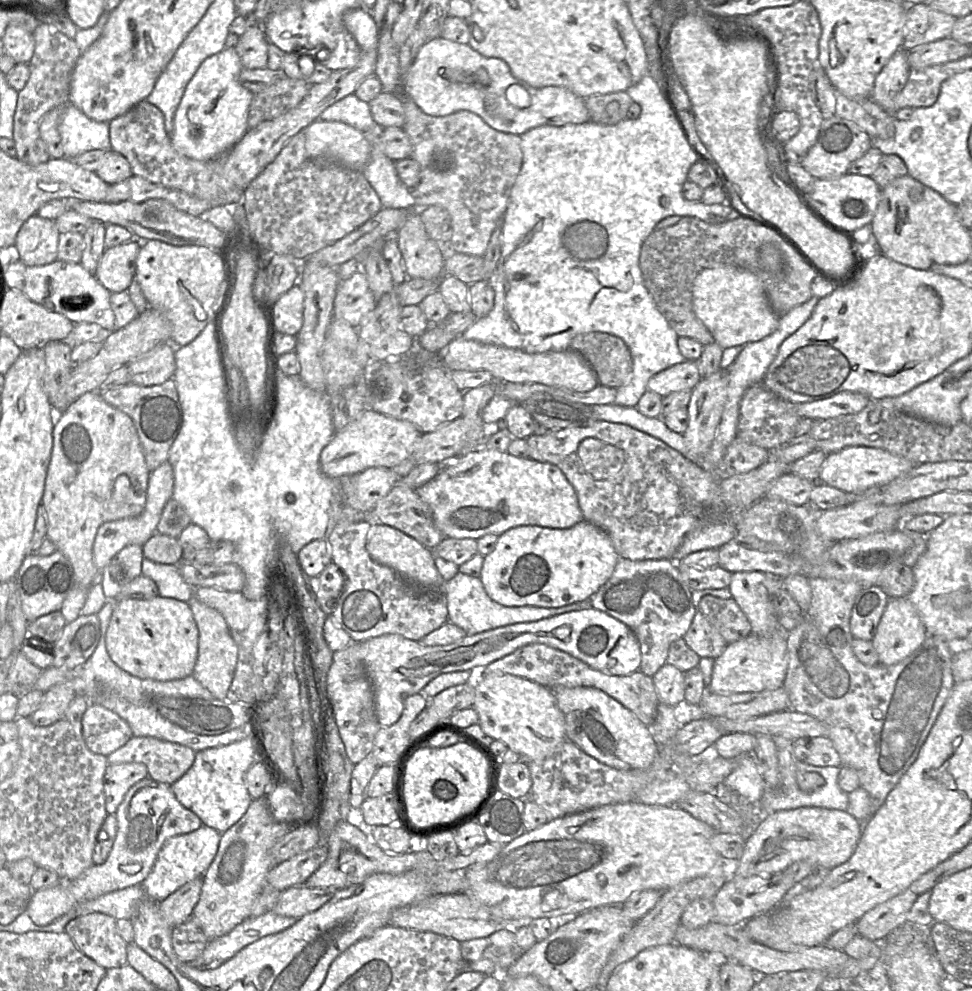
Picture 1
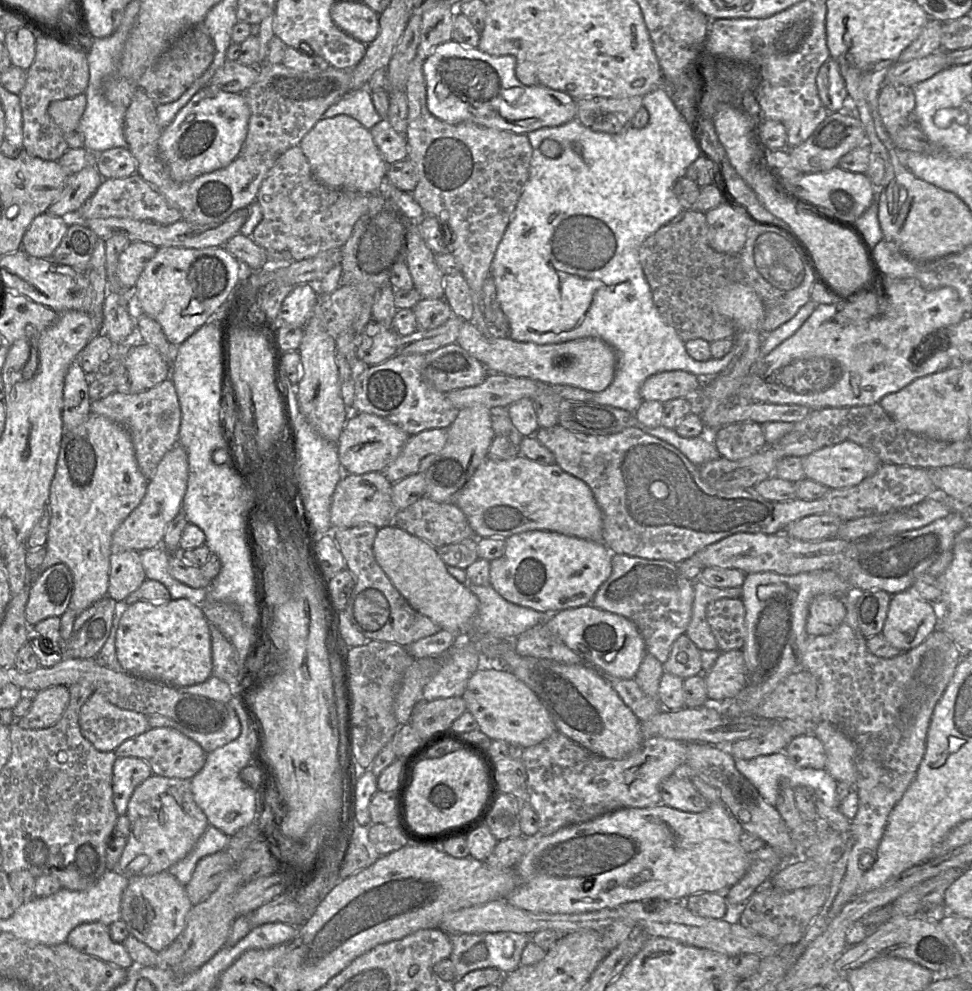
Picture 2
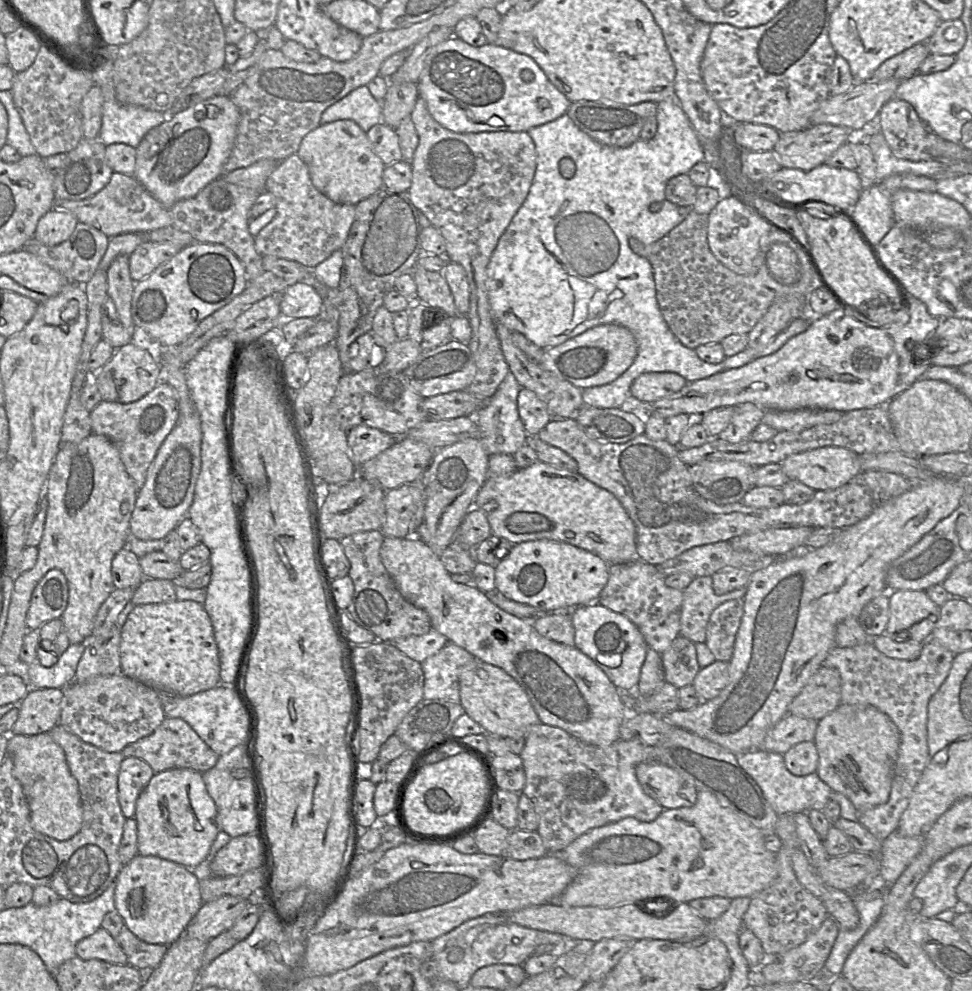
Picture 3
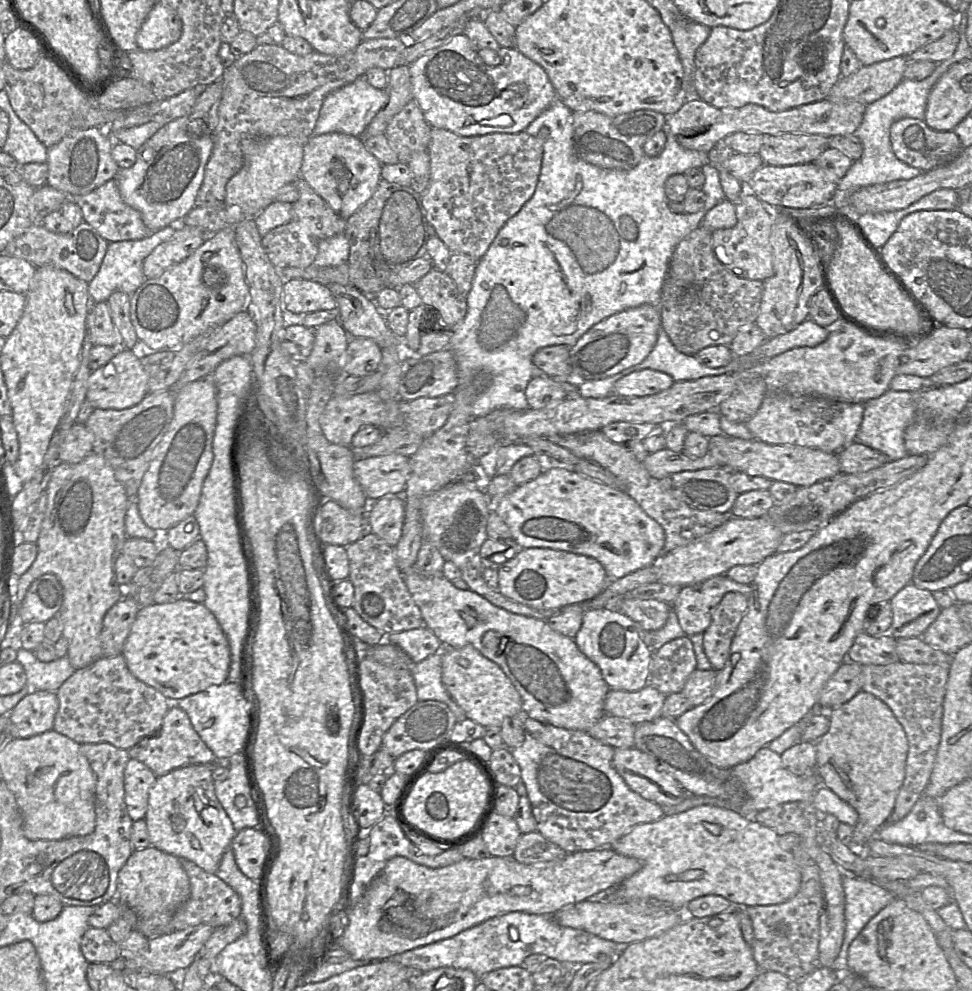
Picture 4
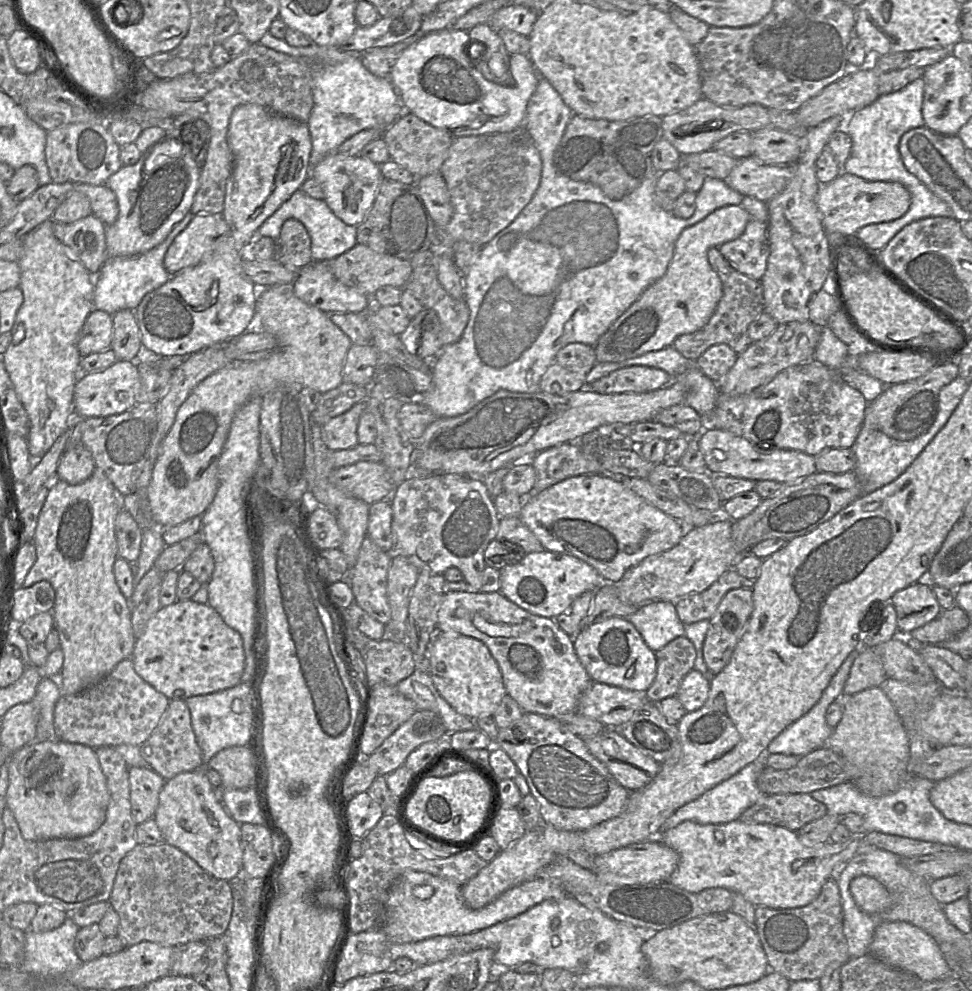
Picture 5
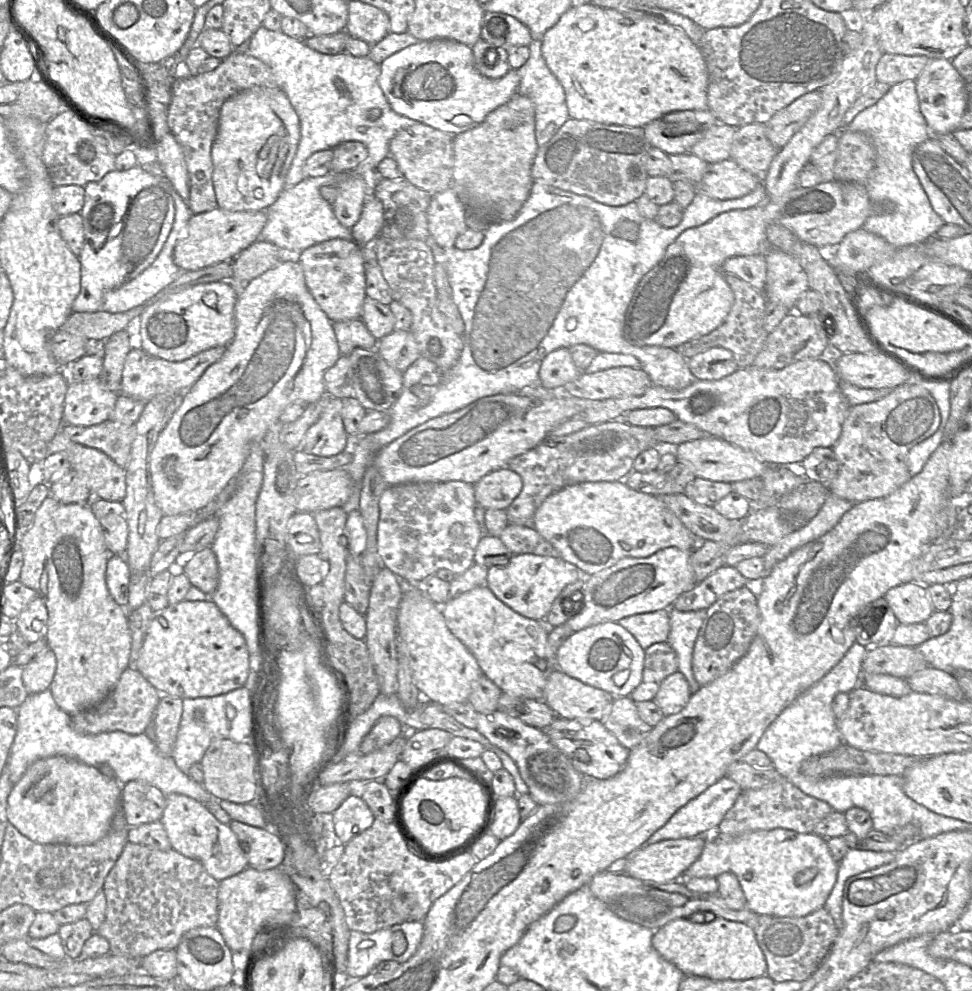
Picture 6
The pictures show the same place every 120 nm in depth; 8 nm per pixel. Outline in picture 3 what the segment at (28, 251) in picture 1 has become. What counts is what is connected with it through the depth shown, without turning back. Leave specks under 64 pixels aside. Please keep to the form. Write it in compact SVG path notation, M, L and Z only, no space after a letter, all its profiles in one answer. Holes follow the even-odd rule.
M50 209L39 219L33 237L46 246L56 246L69 238L77 224L72 213Z

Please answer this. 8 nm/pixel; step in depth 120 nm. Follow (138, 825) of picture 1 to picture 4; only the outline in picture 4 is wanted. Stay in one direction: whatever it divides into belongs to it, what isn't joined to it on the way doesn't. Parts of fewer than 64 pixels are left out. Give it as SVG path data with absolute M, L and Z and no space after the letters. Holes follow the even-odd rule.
M229 758L216 759L213 763L186 765L157 777L156 782L149 790L148 808L144 818L150 846L179 859L187 859L207 873L215 874L224 852L231 848L232 841L237 833L215 795L212 780L212 772L218 766L229 769L229 764Z

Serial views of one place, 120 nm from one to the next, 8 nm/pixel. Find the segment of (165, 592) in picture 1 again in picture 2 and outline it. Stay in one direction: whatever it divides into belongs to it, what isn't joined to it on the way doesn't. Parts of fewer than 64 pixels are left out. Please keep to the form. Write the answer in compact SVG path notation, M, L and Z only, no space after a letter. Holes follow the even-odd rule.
M162 545L140 551L146 579L162 583L168 589L171 599L185 598L194 604L204 603L208 589L192 588L178 581L169 573L169 557L171 553Z

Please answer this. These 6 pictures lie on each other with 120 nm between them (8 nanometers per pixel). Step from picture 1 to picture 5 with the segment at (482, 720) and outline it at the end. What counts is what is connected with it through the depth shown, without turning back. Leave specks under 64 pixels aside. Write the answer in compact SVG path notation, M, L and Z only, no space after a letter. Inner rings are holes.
M436 631L429 642L428 674L439 694L469 719L493 717L507 695L500 668L488 648L479 640L454 631Z

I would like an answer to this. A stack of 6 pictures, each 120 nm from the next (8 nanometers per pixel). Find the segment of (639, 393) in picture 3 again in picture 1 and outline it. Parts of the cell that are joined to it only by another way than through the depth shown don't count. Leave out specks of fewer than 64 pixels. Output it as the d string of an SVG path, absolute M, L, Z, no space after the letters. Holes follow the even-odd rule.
M686 360L652 376L647 390L665 397L673 392L691 391L701 379L698 361Z

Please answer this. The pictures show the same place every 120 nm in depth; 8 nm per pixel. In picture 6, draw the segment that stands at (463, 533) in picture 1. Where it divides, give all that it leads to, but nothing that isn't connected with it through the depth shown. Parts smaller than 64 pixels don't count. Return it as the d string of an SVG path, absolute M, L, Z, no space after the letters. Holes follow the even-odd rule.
M600 481L600 482L583 482L564 487L545 499L541 506L536 510L533 517L533 528L558 551L559 557L573 565L586 575L596 574L616 564L620 559L626 557L644 558L648 557L659 550L675 547L683 551L693 551L700 540L689 531L683 523L667 508L664 502L655 495L645 494L629 488L621 481Z

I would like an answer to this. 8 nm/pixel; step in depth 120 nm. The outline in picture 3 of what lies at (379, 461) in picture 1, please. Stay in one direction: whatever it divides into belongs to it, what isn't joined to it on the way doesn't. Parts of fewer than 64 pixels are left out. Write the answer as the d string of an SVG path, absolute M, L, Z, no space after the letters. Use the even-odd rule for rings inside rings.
M358 425L347 433L351 457L357 467L391 447L397 438L379 429Z

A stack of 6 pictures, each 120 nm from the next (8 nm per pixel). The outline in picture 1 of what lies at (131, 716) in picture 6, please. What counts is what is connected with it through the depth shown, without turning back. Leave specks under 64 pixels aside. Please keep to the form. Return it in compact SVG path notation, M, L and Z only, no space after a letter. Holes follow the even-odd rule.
M89 703L82 716L82 735L89 750L108 756L133 736L128 723L115 712Z

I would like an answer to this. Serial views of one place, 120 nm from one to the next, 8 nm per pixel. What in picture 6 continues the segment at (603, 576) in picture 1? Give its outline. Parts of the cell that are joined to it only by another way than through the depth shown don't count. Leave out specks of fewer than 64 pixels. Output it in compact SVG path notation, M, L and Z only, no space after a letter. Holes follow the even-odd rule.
M512 554L508 564L490 566L487 569L486 586L505 605L516 613L537 621L543 621L555 598L569 584L587 578L575 565L560 557L534 554Z

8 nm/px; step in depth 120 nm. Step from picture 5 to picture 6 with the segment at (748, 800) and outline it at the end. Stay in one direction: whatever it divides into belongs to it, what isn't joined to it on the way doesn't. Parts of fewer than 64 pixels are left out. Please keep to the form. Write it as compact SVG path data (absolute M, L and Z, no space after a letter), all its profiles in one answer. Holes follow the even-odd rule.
M726 775L704 792L690 800L673 814L669 821L653 833L645 845L654 844L662 840L692 838L695 836L711 836L723 820L726 813L732 808L743 790Z

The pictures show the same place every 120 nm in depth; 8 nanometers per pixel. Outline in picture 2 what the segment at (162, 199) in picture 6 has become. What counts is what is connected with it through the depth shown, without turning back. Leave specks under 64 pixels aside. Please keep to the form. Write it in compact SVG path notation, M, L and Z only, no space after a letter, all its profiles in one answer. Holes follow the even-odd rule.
M207 85L176 114L173 121L162 130L158 148L162 161L176 182L188 182L196 177L227 167L239 155L248 132L250 109L241 93L225 92Z

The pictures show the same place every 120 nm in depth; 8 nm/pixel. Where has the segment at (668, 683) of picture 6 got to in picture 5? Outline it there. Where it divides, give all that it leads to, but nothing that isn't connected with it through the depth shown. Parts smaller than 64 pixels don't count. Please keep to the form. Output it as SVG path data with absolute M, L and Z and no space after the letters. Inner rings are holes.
M693 669L683 678L675 696L687 712L693 712L705 704L709 690L710 678Z

